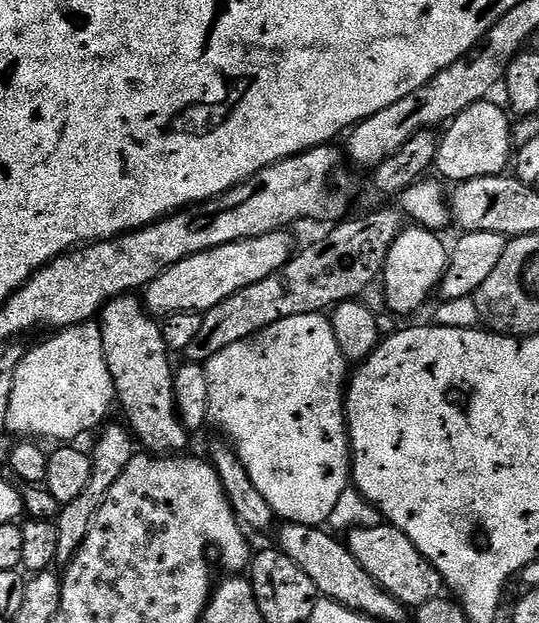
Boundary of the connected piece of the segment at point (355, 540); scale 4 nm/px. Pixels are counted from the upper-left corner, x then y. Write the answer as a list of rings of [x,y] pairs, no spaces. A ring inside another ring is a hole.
[[[386,523],[372,529],[353,529],[346,534],[347,550],[361,563],[365,571],[380,585],[386,593],[392,593],[404,607],[418,607],[429,599],[440,596],[444,588],[438,571],[413,547],[405,534],[393,525]]]

